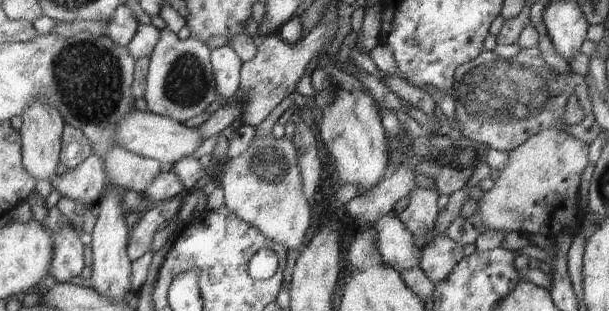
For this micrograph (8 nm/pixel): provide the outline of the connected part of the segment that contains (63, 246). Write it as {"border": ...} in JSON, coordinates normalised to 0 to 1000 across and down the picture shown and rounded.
{"border":[[[94,662],[77,672],[77,691],[66,711],[89,768],[87,826],[79,865],[97,913],[110,913],[120,891],[135,884],[138,788],[120,733],[112,720],[113,701]]]}

